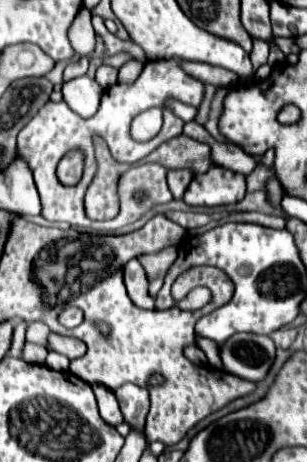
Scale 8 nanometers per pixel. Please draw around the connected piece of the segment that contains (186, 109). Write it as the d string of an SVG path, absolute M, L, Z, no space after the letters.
M168 100L168 102L166 102L166 108L172 110L172 112L174 112L178 118L182 118L184 122L194 120L194 116L196 116L196 108L194 108L194 106L178 104L178 100Z

